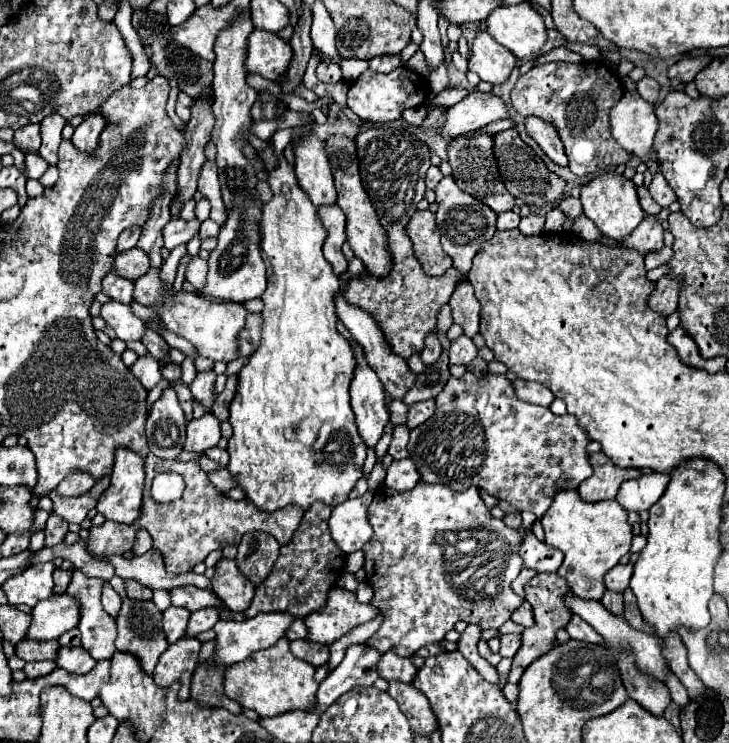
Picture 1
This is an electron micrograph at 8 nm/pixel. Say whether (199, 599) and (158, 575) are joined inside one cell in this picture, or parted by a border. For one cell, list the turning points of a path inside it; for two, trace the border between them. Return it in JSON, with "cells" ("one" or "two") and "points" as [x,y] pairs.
{"cells":"two","points":[[171,591],[174,588],[181,588],[189,585],[197,586],[198,588],[212,591]]}

